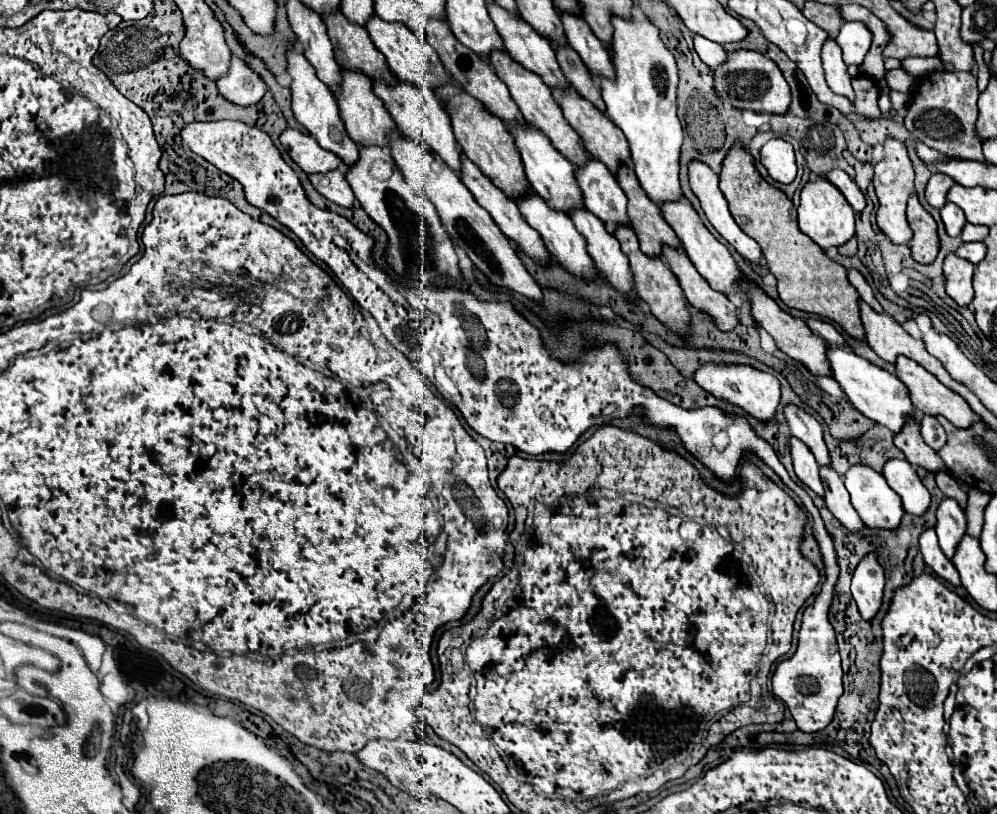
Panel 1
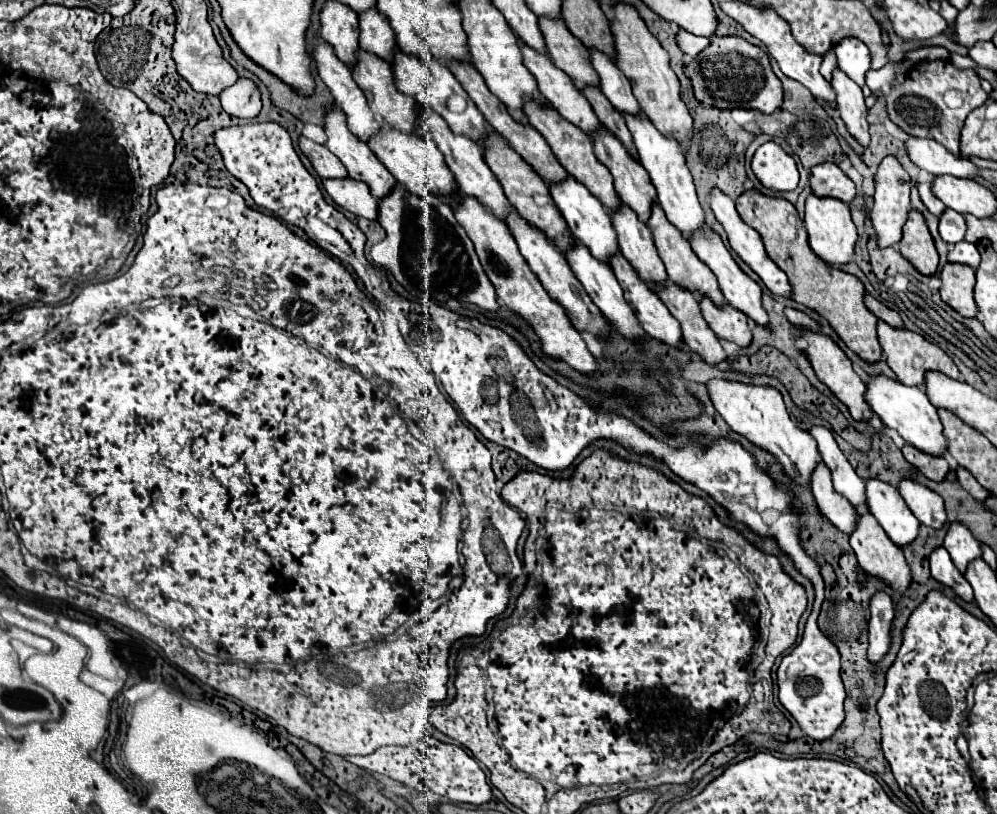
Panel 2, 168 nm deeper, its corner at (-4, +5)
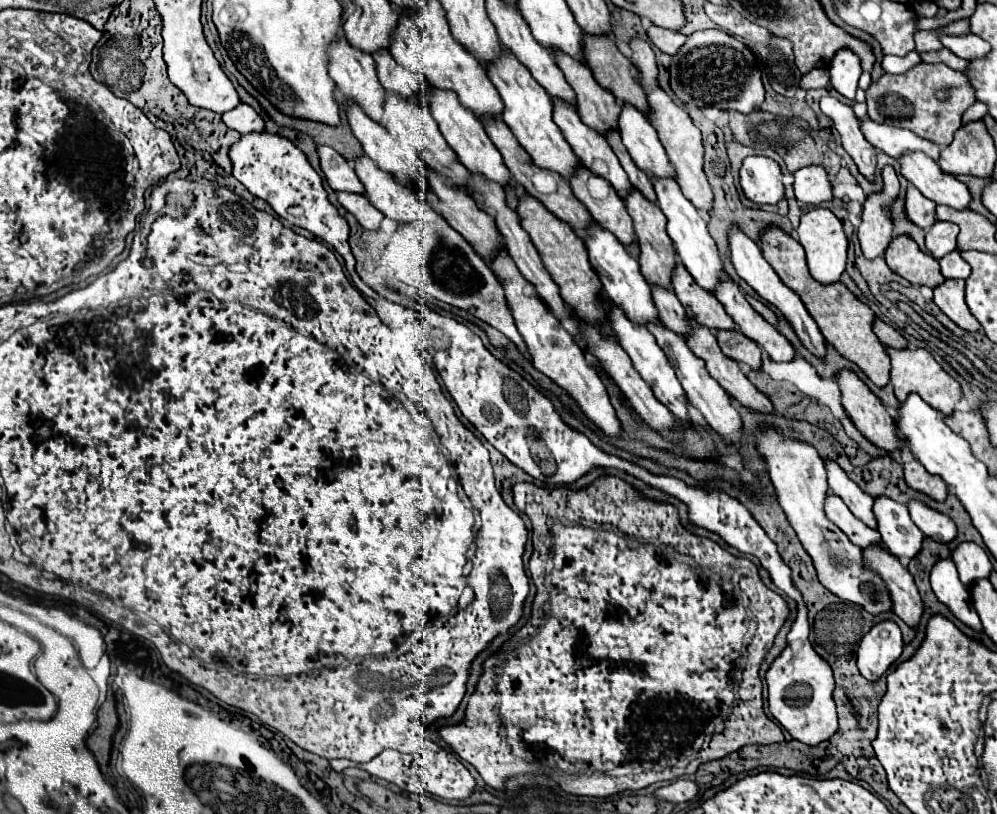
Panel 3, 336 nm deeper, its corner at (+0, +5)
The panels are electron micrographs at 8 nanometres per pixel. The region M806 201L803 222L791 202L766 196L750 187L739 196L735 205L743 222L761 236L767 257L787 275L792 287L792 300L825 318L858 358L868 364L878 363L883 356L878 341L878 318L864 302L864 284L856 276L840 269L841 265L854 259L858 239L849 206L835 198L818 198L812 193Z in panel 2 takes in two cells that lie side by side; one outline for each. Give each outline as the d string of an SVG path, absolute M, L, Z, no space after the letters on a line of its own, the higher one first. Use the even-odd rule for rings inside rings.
M747 187L745 193L735 201L735 205L743 222L761 236L767 257L787 275L792 287L792 300L825 318L858 358L868 364L878 363L883 356L878 341L878 318L867 309L864 302L864 284L840 267L828 266L811 251L804 221L797 214L794 204Z
M812 193L806 201L804 227L811 251L828 266L840 267L850 263L854 259L858 230L853 223L848 204L835 198L818 198Z

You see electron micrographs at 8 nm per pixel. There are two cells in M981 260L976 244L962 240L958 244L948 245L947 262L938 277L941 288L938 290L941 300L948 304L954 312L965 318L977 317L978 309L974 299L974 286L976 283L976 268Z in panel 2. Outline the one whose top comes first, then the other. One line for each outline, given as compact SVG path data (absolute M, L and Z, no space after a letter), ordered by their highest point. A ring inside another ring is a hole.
M962 240L958 244L948 245L947 262L953 264L963 264L976 269L981 260L976 244Z
M946 263L938 275L941 300L954 312L965 318L977 317L978 309L974 299L976 269L963 264Z

